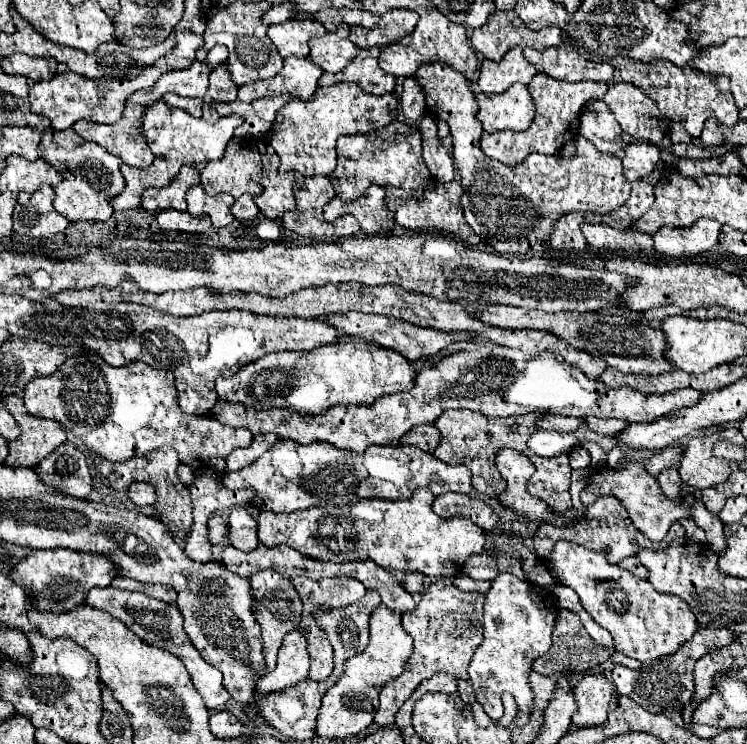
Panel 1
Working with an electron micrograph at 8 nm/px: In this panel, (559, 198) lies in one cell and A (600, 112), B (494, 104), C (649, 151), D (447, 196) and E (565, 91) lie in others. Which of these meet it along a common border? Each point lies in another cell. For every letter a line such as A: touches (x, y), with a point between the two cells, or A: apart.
A: touches (596, 147)
B: touches (475, 113)
C: touches (624, 175)
D: touches (463, 211)
E: touches (507, 163)

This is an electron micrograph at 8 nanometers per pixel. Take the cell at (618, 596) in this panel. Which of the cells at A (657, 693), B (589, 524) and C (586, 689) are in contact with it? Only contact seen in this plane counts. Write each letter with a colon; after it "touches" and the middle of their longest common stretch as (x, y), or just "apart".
A: touches (675, 651)
B: touches (584, 547)
C: apart

